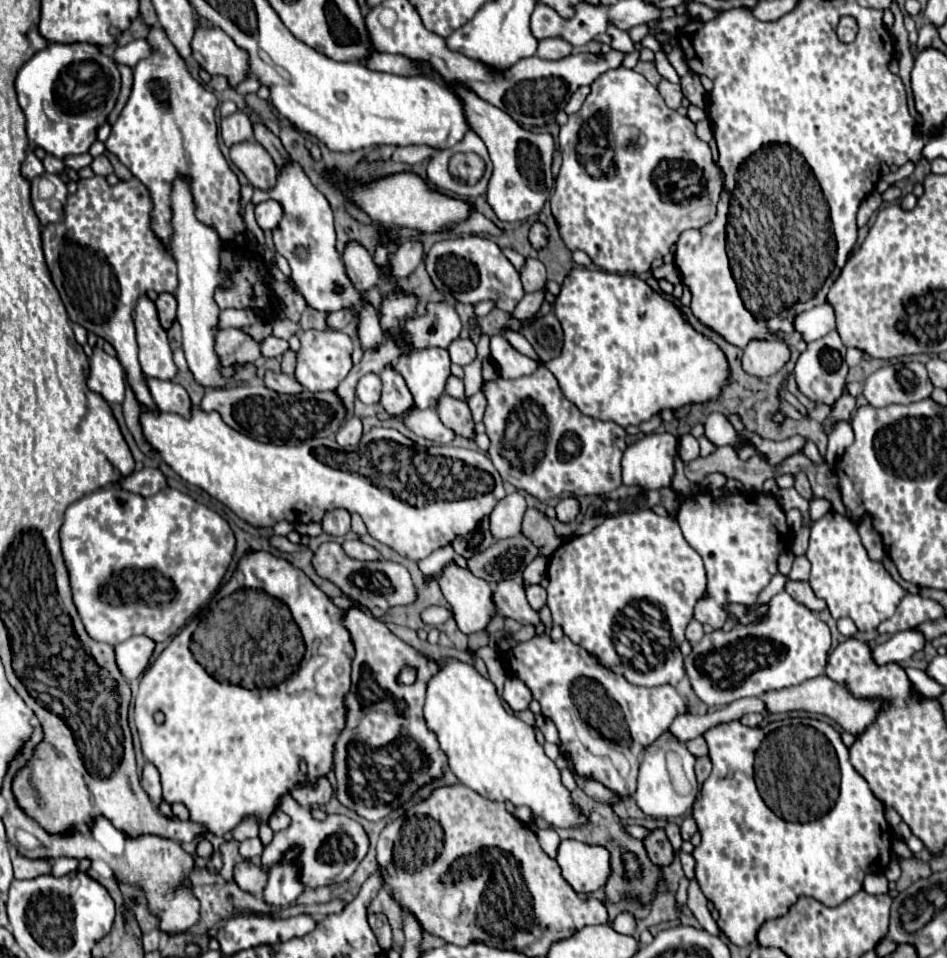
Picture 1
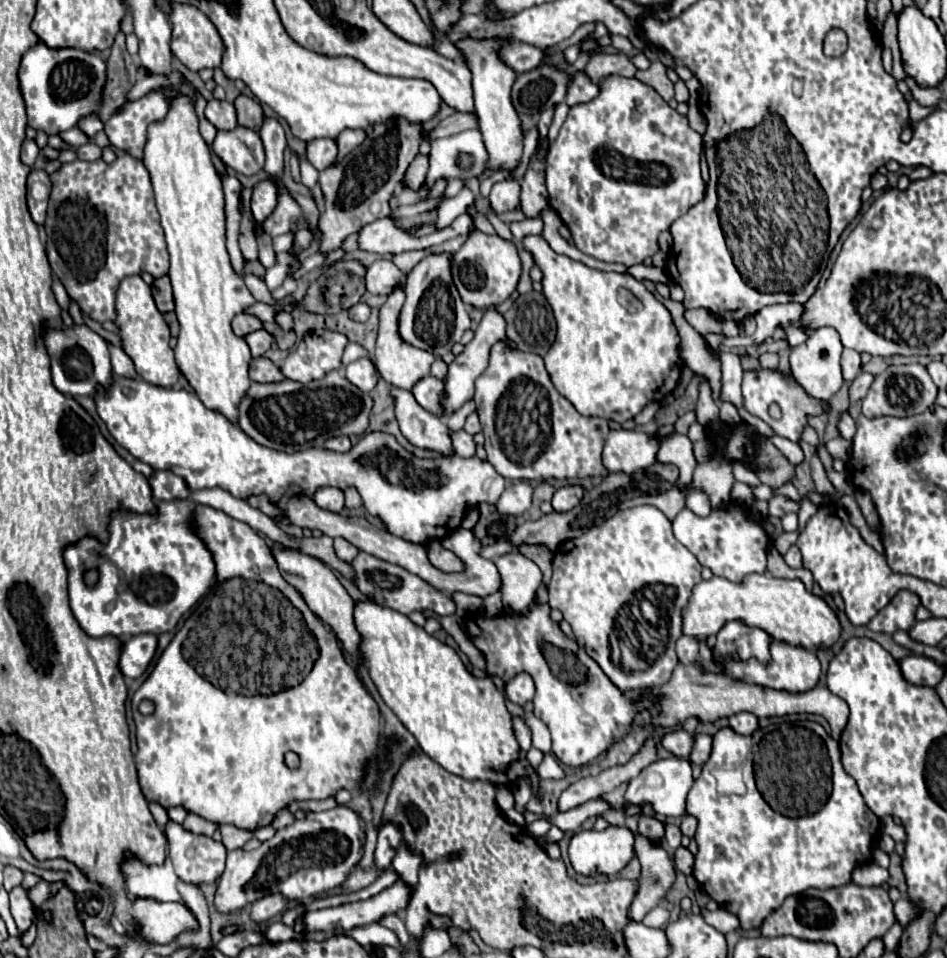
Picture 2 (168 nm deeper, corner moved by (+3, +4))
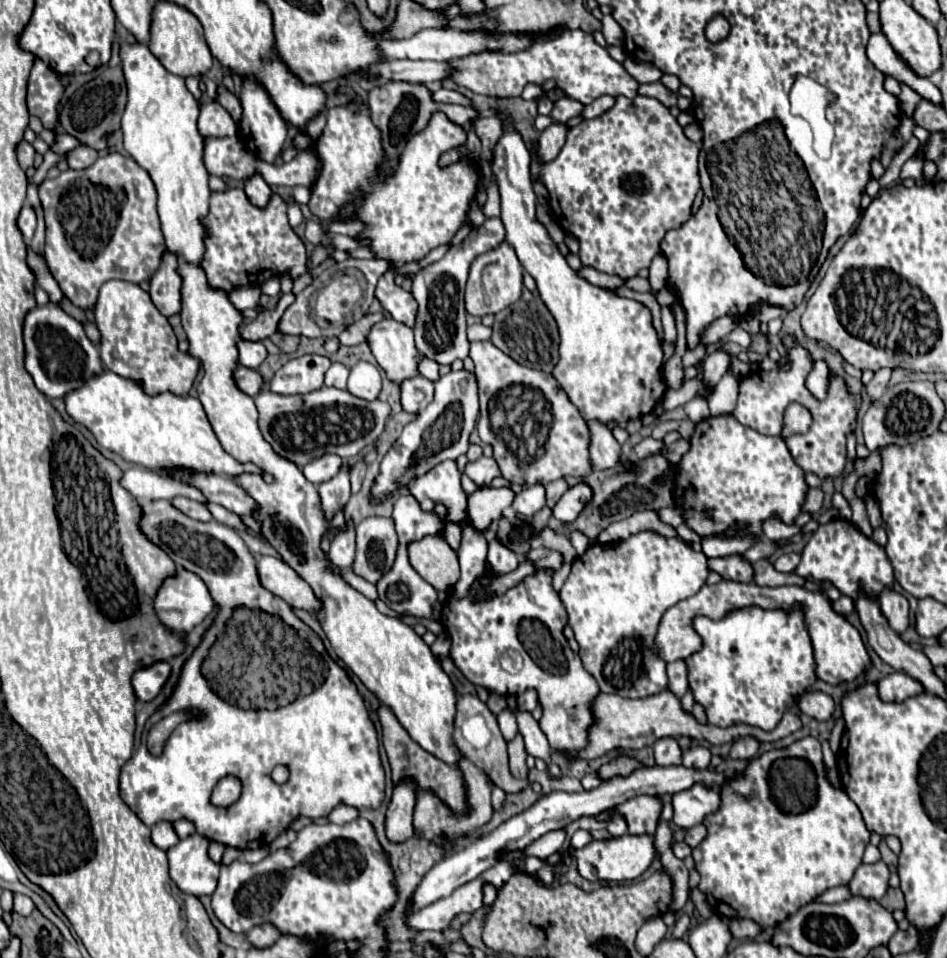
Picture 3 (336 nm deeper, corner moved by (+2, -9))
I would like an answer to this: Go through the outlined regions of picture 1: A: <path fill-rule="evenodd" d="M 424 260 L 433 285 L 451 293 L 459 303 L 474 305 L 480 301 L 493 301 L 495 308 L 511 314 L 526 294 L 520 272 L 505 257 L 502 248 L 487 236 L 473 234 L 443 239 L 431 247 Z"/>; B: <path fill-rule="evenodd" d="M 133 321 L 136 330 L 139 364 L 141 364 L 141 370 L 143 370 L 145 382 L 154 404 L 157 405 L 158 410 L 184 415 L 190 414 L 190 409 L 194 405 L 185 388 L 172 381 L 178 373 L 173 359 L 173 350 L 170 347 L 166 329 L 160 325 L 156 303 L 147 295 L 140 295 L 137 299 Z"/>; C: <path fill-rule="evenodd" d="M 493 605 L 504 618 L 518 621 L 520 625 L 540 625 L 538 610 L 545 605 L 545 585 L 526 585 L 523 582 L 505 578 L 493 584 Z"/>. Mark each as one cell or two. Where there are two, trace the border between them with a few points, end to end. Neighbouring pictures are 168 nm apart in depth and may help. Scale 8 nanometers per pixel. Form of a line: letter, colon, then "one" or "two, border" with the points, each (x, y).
A: one
B: two, border (144, 375), (162, 380), (171, 380)
C: two, border (524, 584), (522, 589), (525, 600), (536, 611)

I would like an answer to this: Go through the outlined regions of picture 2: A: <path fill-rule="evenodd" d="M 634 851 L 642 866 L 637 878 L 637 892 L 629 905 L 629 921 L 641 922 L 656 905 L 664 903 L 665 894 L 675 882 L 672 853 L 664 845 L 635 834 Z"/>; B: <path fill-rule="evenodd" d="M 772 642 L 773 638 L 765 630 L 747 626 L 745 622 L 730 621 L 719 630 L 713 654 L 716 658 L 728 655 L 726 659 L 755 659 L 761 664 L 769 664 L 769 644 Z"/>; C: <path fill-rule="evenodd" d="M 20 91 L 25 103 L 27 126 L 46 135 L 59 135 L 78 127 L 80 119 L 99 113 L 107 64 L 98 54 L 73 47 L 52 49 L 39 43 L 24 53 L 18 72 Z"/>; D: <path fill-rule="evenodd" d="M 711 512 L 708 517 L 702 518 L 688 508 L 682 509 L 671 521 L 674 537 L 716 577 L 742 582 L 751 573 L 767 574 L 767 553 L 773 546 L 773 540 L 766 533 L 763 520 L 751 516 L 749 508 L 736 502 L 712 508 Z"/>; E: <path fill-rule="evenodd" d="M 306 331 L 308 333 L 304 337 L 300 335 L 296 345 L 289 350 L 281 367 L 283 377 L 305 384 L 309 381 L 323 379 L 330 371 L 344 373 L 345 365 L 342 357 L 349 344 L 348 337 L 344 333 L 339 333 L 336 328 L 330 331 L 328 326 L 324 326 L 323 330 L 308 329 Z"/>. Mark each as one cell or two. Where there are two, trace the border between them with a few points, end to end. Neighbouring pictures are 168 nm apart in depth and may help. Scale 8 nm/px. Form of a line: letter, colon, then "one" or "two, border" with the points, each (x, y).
A: one
B: one
C: one
D: one
E: one

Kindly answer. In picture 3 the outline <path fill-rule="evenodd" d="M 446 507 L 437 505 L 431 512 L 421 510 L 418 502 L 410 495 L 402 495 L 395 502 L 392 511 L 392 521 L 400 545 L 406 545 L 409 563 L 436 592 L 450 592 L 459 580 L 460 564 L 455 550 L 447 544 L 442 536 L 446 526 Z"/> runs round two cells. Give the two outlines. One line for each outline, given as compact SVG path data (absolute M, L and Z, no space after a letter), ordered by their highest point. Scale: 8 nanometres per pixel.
M402 495L395 502L392 511L392 521L400 545L421 540L434 534L442 534L446 526L446 507L437 505L431 512L421 510L418 502L410 495Z
M442 534L406 545L409 563L436 592L450 592L459 580L460 564L455 550Z

